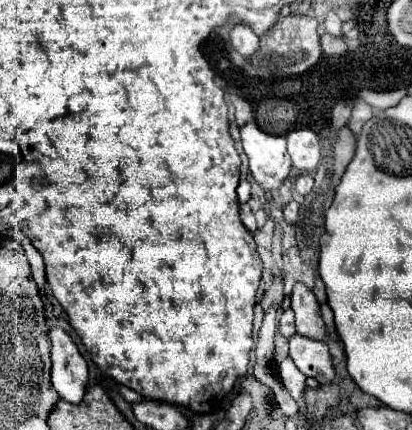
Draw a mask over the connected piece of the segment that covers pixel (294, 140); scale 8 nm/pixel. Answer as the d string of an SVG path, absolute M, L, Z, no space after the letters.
M300 128L300 130L294 130L288 134L288 154L292 156L292 164L304 172L310 172L318 166L320 162L320 142L318 142L318 136L310 130L310 128Z

